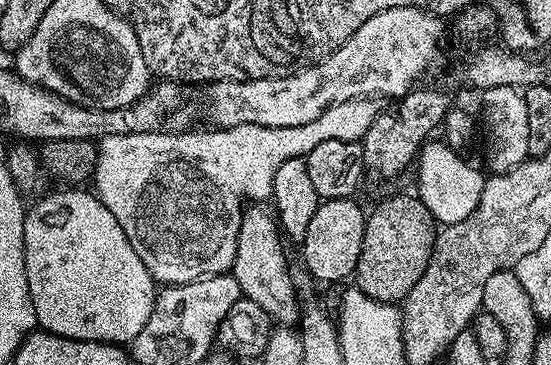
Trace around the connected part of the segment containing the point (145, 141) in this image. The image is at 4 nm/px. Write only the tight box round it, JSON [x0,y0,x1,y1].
[93,97,381,286]

